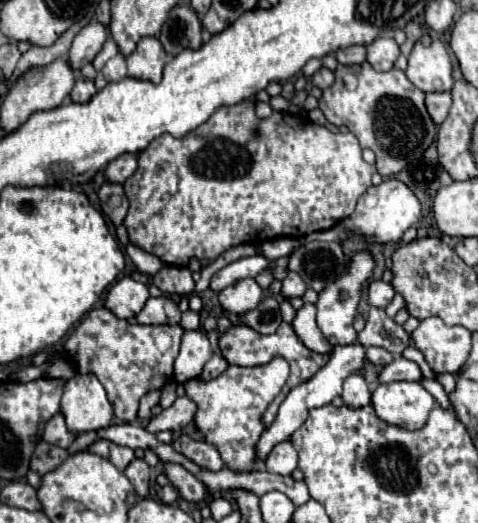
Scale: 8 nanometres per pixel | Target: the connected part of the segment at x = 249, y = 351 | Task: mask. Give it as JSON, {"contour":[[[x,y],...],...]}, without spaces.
{"contour":[[[281,323],[279,329],[277,329],[275,333],[271,333],[271,335],[261,335],[261,333],[253,331],[253,329],[247,327],[247,325],[235,325],[235,327],[231,327],[231,329],[219,339],[219,347],[221,347],[221,351],[223,351],[223,357],[225,357],[231,365],[241,365],[241,367],[247,367],[247,365],[263,365],[263,363],[269,363],[269,361],[275,359],[275,357],[283,357],[283,359],[291,365],[291,375],[289,375],[285,387],[281,389],[281,393],[275,397],[275,401],[269,405],[269,409],[267,409],[265,415],[263,415],[263,423],[265,423],[267,427],[273,423],[273,419],[275,419],[275,415],[277,415],[277,409],[279,409],[281,401],[287,397],[287,393],[289,393],[295,385],[311,379],[311,377],[329,361],[329,355],[321,355],[321,353],[309,351],[309,349],[297,339],[297,335],[295,335],[295,331],[293,331],[293,327],[291,327],[289,323]]]}

